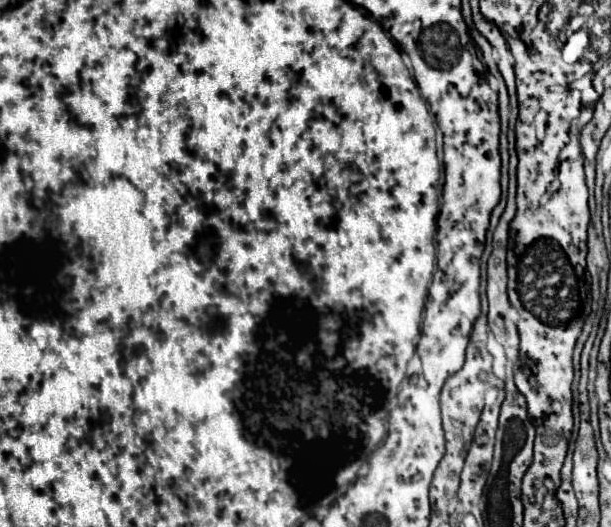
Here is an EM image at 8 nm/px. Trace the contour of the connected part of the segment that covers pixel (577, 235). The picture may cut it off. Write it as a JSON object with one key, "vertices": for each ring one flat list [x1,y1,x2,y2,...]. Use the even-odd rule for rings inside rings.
{"vertices":[[535,21,529,33,527,47,527,65,515,65,517,77,517,95,519,95,519,123,523,129,535,131,535,117,539,111,547,113,545,135,541,141,529,145,529,149,519,157,517,169,517,215,511,221,509,233,509,253,507,253,507,269,509,269,509,301,519,311,519,335,521,335,521,361,523,367,515,373,515,385,527,399,527,409,531,421,535,421,537,437,535,437,535,457,531,467,523,477,525,487,525,505,527,509,543,509,543,481,549,477,553,483,559,483,559,471,563,459,567,455,567,443,573,429,572,381,574,378,571,355,575,341,581,333,581,327,591,311,591,279,587,279,585,255,587,255,587,223,589,223,589,207,587,207,587,185,583,175,583,153,579,145,579,131,585,121,591,117,591,107,585,107,583,95,577,89,571,89,573,73,565,69,565,63,553,63,553,59,561,59,559,49,559,33,547,25,547,21]]}

